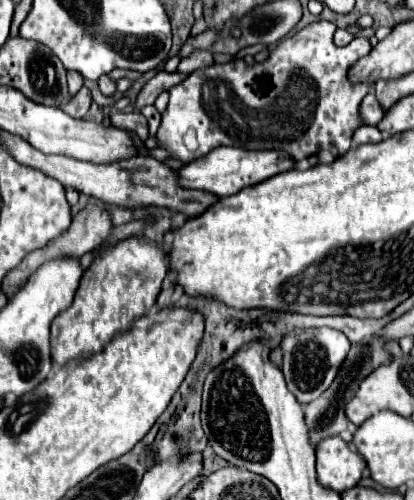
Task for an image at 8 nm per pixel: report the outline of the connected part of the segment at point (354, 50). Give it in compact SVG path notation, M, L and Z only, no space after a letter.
M318 20L302 28L290 38L278 42L264 62L246 64L244 60L232 60L226 64L212 64L208 68L194 70L184 82L176 84L170 92L170 102L162 114L158 128L160 146L170 152L172 158L192 162L206 156L218 146L236 146L244 150L284 150L296 162L328 150L334 156L342 156L350 150L352 134L362 126L360 102L374 84L352 84L348 80L348 68L366 56L372 46L366 38L354 38L348 46L336 46L332 42L336 24Z

